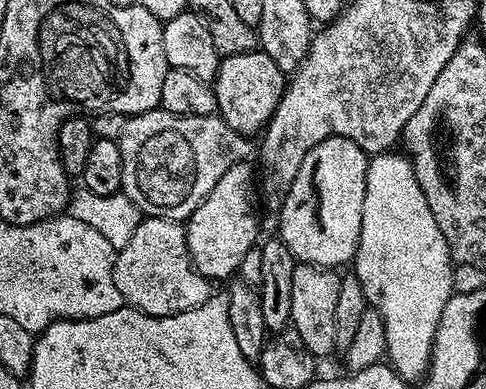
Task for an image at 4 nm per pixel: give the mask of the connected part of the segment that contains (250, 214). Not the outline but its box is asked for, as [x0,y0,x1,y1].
[185,161,258,281]

